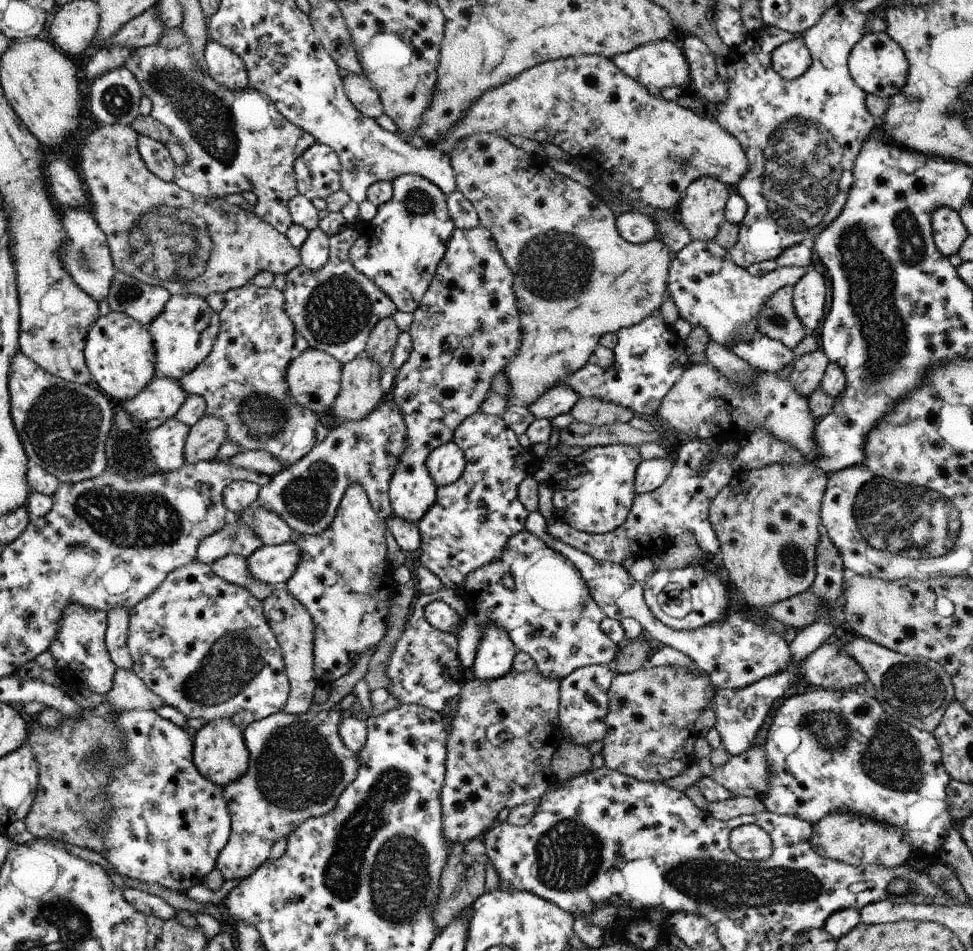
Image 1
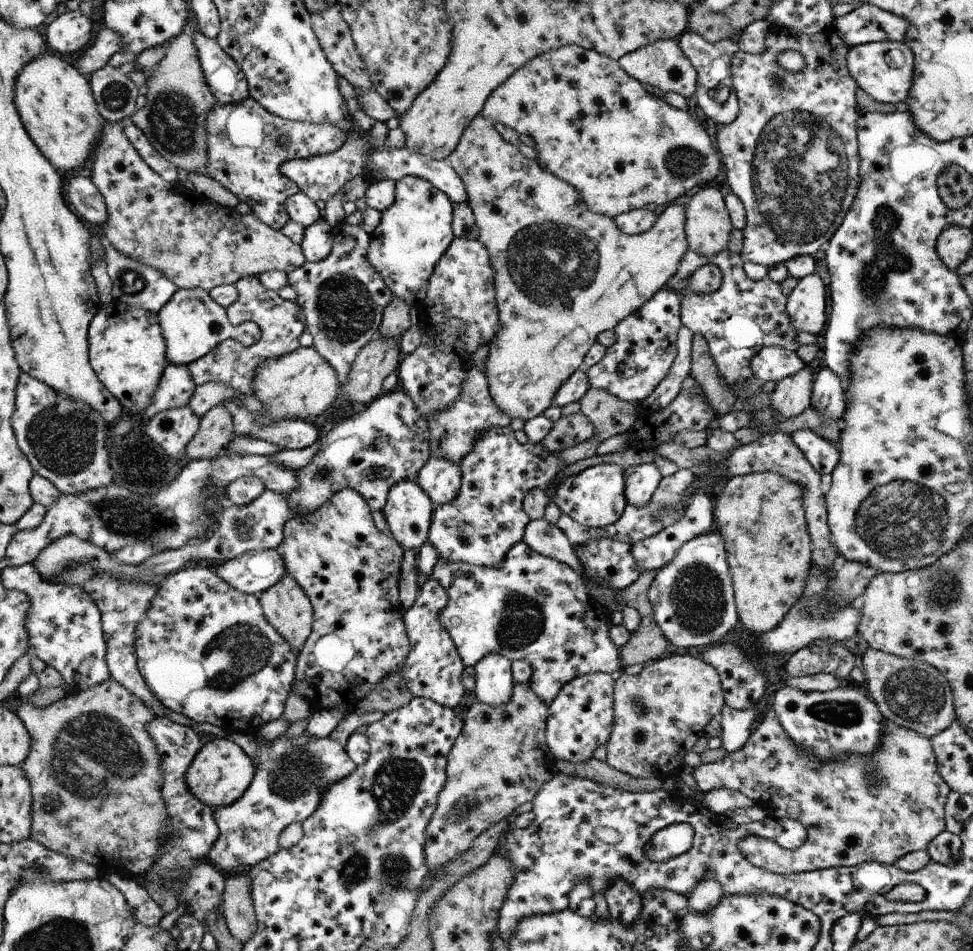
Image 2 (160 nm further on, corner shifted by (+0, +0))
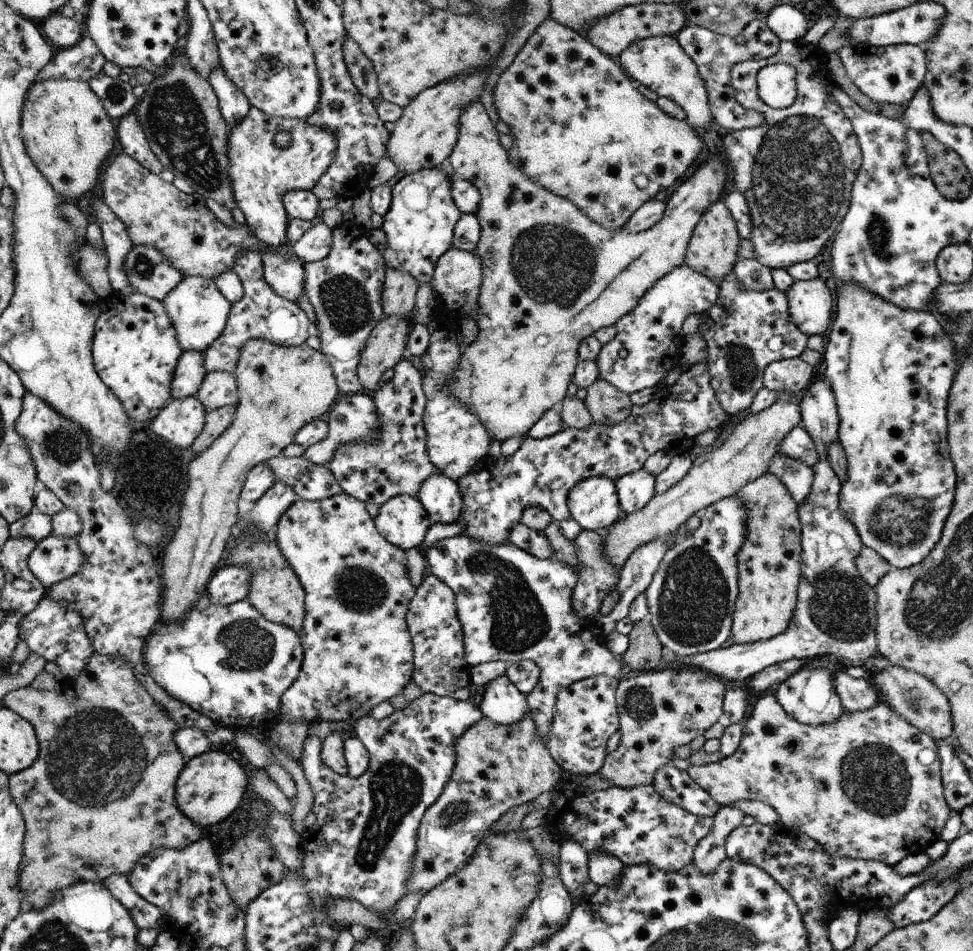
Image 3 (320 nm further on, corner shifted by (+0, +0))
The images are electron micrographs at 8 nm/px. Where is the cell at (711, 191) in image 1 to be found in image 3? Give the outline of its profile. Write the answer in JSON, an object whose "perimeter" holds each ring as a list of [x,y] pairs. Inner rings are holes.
{"perimeter":[[[716,201],[703,214],[699,224],[696,225],[694,236],[687,248],[686,265],[695,271],[706,274],[708,278],[715,280],[722,285],[724,281],[738,264],[739,258],[739,236],[738,223],[735,221],[727,204]]]}

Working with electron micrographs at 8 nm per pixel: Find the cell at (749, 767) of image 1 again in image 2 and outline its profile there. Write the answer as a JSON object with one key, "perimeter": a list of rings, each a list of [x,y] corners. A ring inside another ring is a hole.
{"perimeter":[[[769,695],[767,701],[762,722],[752,731],[751,737],[740,750],[727,753],[721,761],[701,763],[693,768],[696,784],[703,794],[714,789],[741,792],[766,812],[798,821],[807,831],[807,840],[794,850],[782,848],[774,840],[746,836],[739,847],[748,862],[781,875],[830,867],[854,868],[866,861],[894,865],[906,854],[926,849],[928,843],[945,830],[945,804],[952,790],[940,776],[928,737],[884,719],[885,727],[879,747],[872,754],[852,753],[847,757],[819,757],[793,743],[773,707],[774,696]]]}

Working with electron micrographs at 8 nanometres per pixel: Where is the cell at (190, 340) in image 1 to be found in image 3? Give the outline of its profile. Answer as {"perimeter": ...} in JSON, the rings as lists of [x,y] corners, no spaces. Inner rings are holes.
{"perimeter":[[[190,275],[183,279],[163,298],[167,313],[175,326],[177,338],[185,351],[204,352],[227,326],[233,305],[218,290],[214,279]]]}

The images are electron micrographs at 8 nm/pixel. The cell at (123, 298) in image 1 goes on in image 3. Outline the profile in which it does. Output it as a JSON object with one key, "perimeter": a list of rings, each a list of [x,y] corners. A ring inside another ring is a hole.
{"perimeter":[[[134,245],[125,261],[125,271],[135,292],[159,301],[184,277],[160,249],[148,245]]]}

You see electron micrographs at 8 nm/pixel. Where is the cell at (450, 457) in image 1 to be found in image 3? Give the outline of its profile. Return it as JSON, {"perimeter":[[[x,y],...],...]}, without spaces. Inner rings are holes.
{"perimeter":[[[440,472],[424,482],[417,498],[432,522],[438,524],[457,522],[465,506],[459,484]]]}

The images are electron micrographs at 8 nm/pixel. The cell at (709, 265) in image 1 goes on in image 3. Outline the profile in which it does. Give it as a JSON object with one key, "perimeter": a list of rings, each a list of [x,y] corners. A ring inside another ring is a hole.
{"perimeter":[[[735,272],[722,281],[719,289],[719,300],[710,310],[700,313],[699,333],[707,342],[706,358],[709,364],[711,385],[715,390],[720,406],[730,419],[736,419],[738,414],[747,414],[755,397],[765,387],[763,374],[768,365],[784,359],[799,357],[807,348],[809,336],[799,330],[792,321],[787,303],[787,295],[776,288],[764,291],[743,291],[739,289]]]}

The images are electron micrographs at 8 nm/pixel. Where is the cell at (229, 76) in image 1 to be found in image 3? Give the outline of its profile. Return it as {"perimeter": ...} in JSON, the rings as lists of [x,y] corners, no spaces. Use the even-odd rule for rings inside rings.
{"perimeter":[[[220,66],[209,74],[208,79],[218,94],[227,126],[232,129],[246,118],[252,106],[244,93],[227,77]]]}

